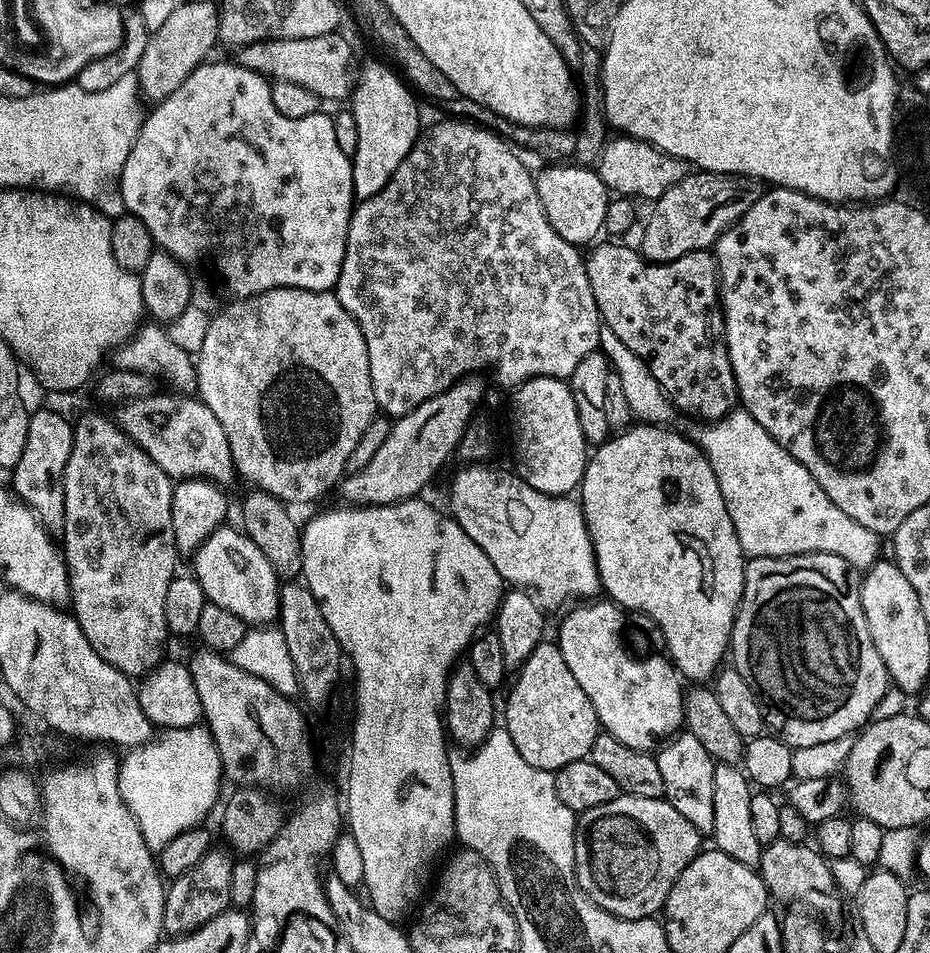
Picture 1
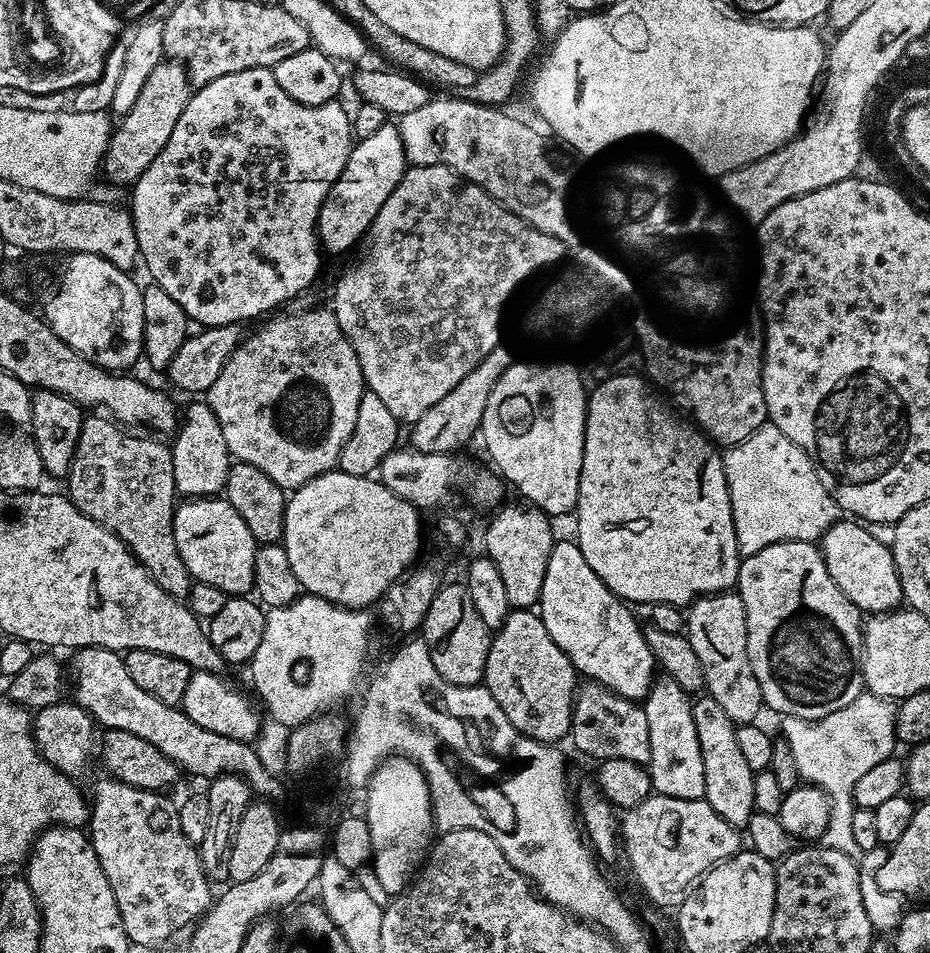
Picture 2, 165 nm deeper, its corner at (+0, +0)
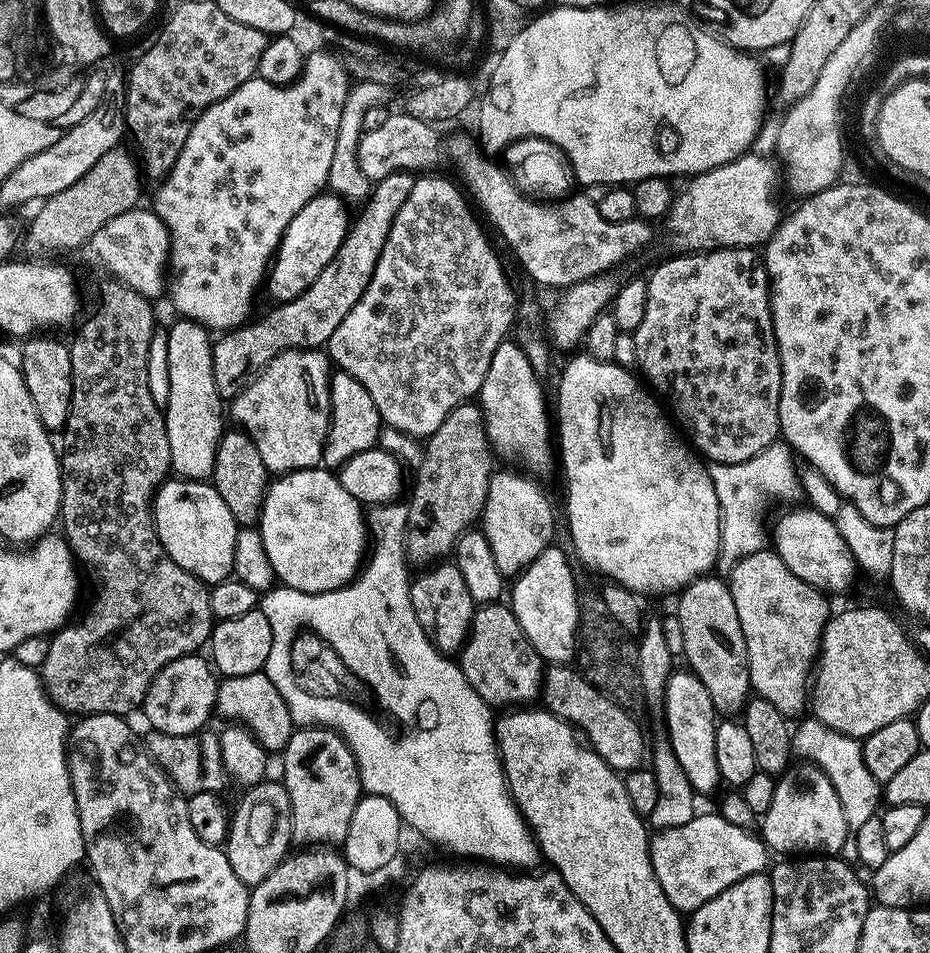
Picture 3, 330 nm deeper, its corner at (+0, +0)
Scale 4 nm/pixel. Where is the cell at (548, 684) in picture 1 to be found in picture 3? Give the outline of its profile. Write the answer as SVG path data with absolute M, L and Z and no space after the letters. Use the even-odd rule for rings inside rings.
M484 602L472 613L472 627L458 653L458 663L466 682L489 706L524 706L541 695L546 662L534 650L511 607L504 602Z

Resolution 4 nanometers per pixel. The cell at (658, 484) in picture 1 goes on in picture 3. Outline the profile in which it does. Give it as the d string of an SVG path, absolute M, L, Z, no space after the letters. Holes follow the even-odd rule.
M591 354L583 355L574 357L565 366L564 373L560 376L560 389L556 392L556 400L554 396L554 416L558 421L558 460L559 463L560 460L564 463L564 476L568 479L568 521L566 521L566 527L572 535L571 547L586 563L593 564L600 572L605 572L611 581L625 584L637 594L656 590L668 592L671 588L683 589L693 580L711 573L717 567L720 559L722 513L717 481L716 484L712 481L707 466L692 453L691 446L684 444L683 438L676 433L675 426L668 421L669 413L666 411L665 405L645 387L641 377L635 371L612 360L599 360L597 356Z

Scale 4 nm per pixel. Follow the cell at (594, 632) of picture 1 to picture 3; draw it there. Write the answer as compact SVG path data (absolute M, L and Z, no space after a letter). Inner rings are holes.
M549 546L546 550L542 550L542 554L538 554L538 558L534 558L534 562L530 562L524 567L523 572L515 577L514 583L516 585L513 588L511 585L510 588L510 596L512 592L512 600L510 599L512 613L518 618L526 638L530 638L534 650L538 650L538 654L545 662L571 661L571 656L573 659L578 648L581 597L576 596L576 576L572 573L571 566L568 565L567 554L568 552L560 546Z

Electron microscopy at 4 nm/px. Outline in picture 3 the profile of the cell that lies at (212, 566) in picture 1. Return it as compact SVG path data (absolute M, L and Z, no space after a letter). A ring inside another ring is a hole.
M165 479L150 501L150 515L156 538L169 560L209 586L229 579L238 525L230 514L230 506L222 502L222 496L211 483Z

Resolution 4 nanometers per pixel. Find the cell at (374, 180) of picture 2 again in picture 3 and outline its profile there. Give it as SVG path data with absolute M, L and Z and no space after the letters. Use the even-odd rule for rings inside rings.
M325 190L294 214L290 226L286 226L282 242L276 248L266 277L266 289L273 296L273 301L293 300L310 286L310 282L314 282L314 278L318 278L318 274L322 274L322 270L326 270L349 231L350 214L348 216L348 208L343 202L339 195Z

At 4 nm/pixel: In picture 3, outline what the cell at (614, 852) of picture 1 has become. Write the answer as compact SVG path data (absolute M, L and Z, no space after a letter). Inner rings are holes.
M697 814L685 824L657 831L651 837L650 851L656 877L677 912L691 914L734 882L763 873L769 867L769 847L755 831L748 831L752 830L730 822L723 814Z

